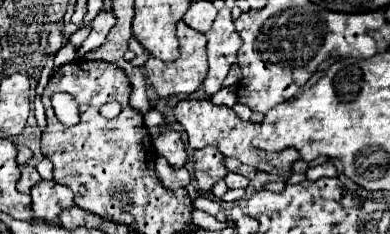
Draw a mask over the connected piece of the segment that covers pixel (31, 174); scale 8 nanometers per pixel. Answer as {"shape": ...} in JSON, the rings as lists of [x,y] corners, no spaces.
{"shape":[[[24,164],[24,166],[22,166],[22,178],[18,180],[18,192],[28,194],[40,180],[42,180],[42,178],[40,178],[40,174],[36,172],[36,168]]]}

